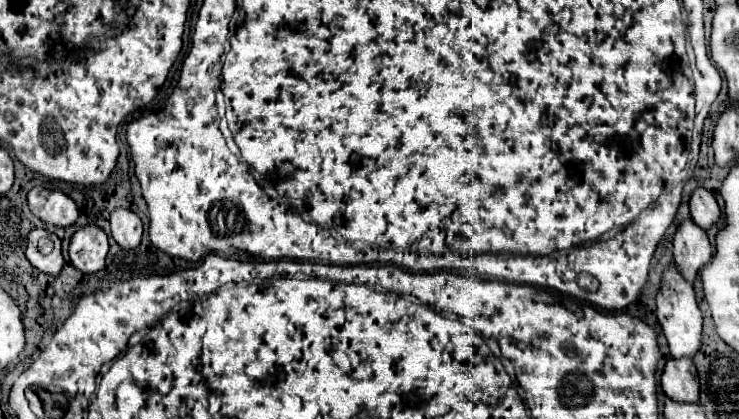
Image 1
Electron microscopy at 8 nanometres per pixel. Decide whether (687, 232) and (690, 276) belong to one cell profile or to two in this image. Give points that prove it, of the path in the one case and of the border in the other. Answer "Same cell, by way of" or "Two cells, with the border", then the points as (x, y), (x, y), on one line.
Same cell, by way of (689, 259)

